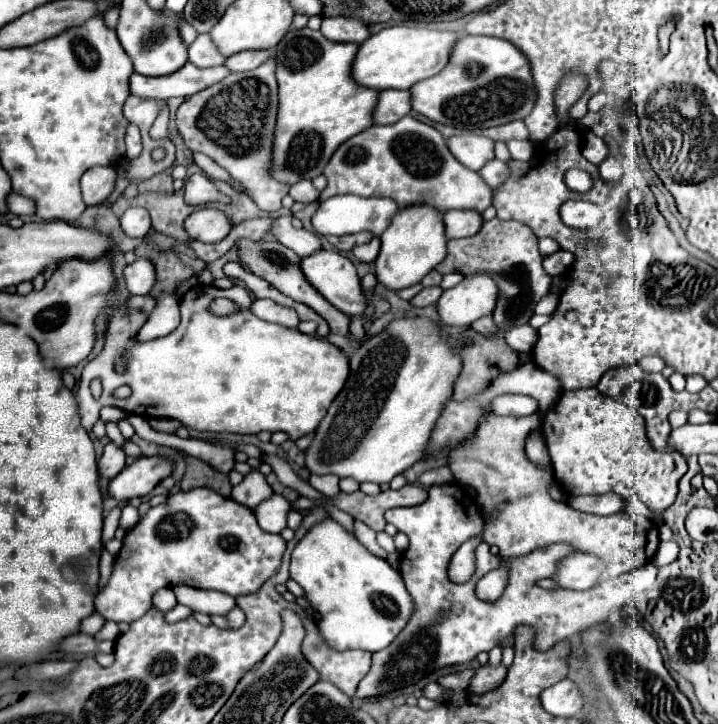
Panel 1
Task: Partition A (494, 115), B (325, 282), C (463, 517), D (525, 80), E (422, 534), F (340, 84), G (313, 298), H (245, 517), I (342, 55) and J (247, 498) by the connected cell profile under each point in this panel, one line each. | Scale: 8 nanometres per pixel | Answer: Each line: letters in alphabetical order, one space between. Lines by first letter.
A D
B
C E
F I
G
H
J

